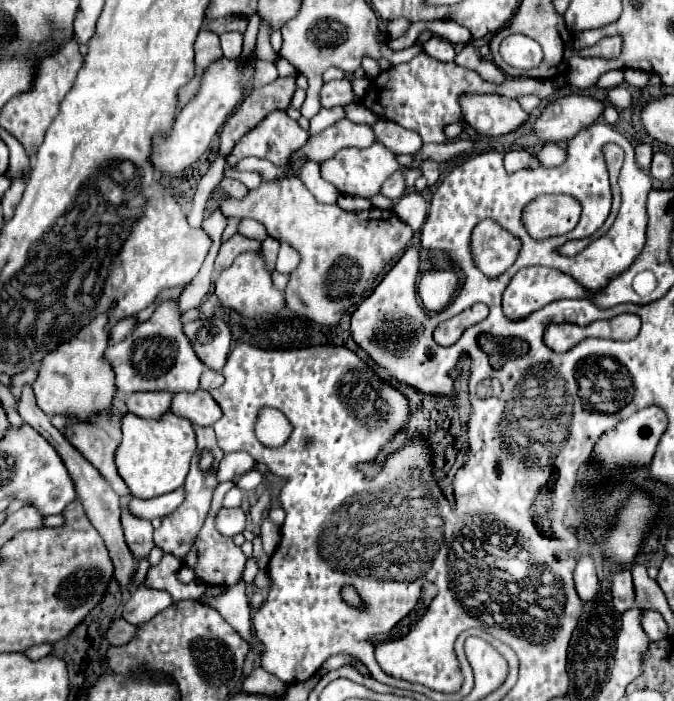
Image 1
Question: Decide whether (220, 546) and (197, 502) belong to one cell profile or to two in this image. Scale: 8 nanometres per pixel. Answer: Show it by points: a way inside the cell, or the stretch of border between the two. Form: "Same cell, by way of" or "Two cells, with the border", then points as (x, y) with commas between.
Two cells, with the border (183, 562), (185, 555), (191, 550), (198, 532), (205, 524), (212, 501), (212, 494), (218, 487), (218, 483)

